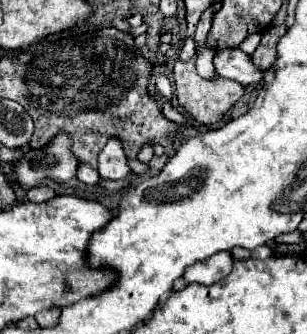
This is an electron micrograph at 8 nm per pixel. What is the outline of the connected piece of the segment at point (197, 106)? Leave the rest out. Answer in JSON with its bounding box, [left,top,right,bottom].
[173,51,245,125]

